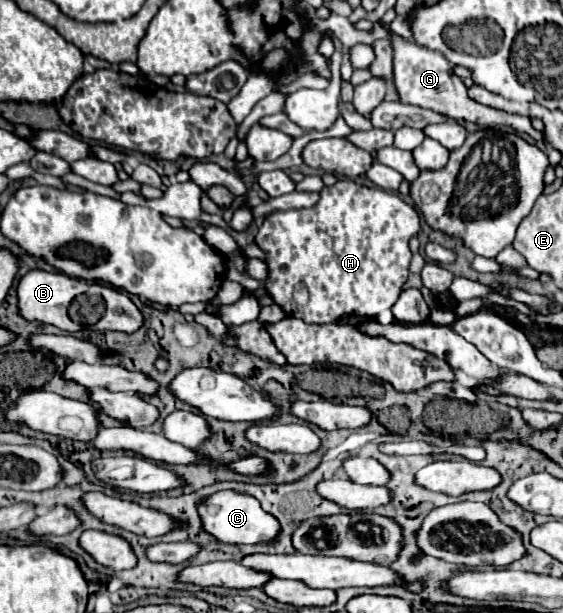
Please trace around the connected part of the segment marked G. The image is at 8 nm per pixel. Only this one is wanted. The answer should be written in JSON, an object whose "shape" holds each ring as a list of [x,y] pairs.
{"shape":[[[386,26],[386,32],[388,32],[392,48],[394,48],[394,86],[396,86],[398,94],[400,94],[402,102],[414,104],[414,106],[422,106],[422,108],[430,108],[430,110],[446,114],[448,118],[454,118],[454,120],[468,120],[468,122],[482,124],[482,126],[498,126],[498,124],[510,126],[516,132],[526,132],[536,142],[544,142],[546,144],[544,134],[532,128],[530,118],[516,116],[516,114],[506,114],[502,110],[494,110],[490,106],[482,106],[478,102],[470,102],[470,96],[466,94],[466,86],[464,86],[462,78],[458,78],[452,72],[452,64],[440,52],[422,48],[422,46],[410,42],[410,40],[400,38],[398,34],[394,34],[390,30],[390,26]]]}

